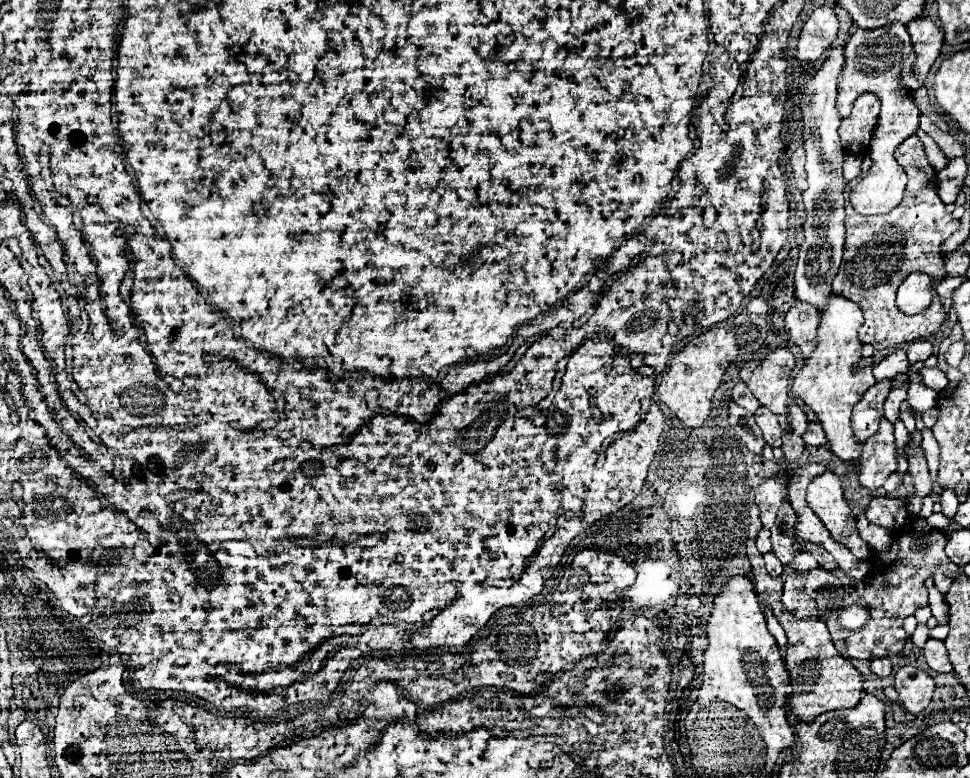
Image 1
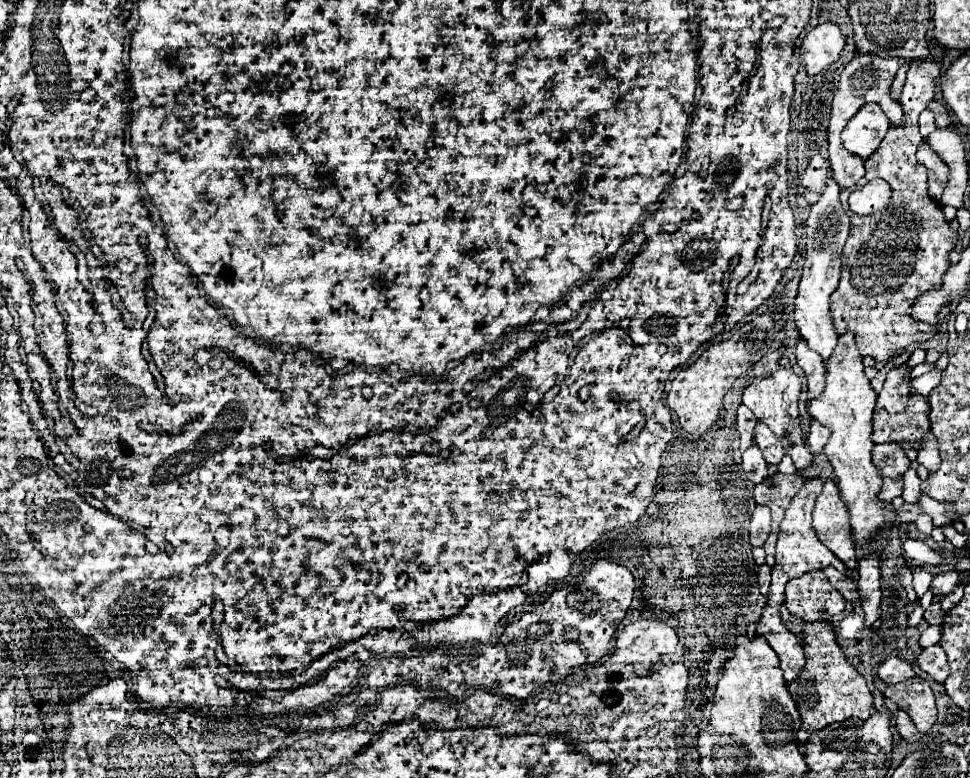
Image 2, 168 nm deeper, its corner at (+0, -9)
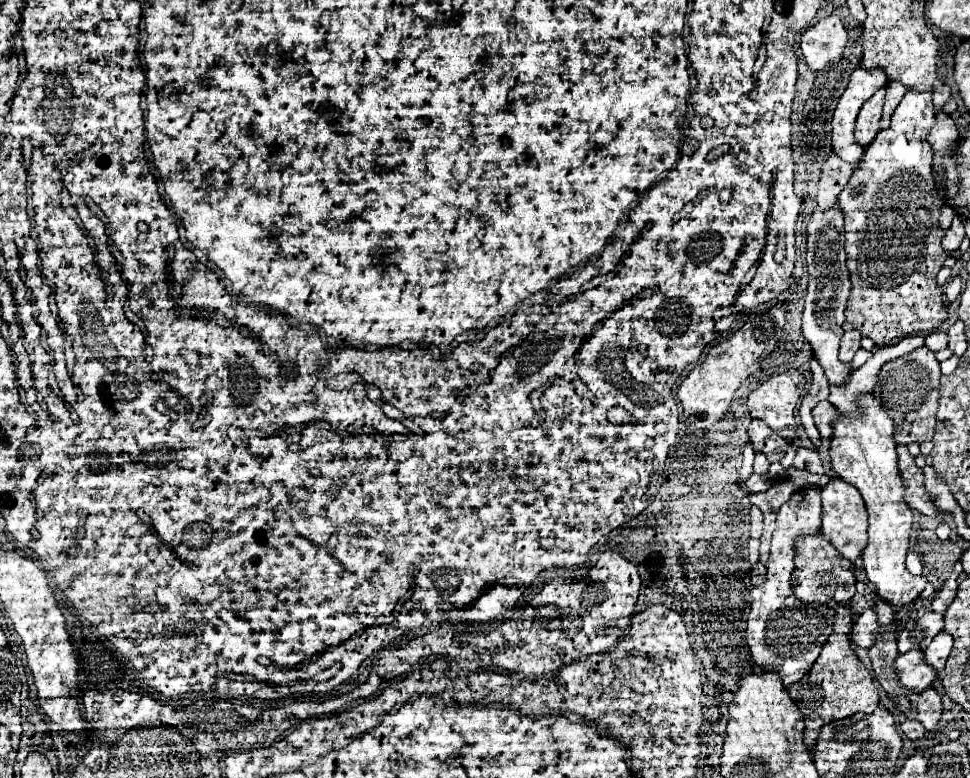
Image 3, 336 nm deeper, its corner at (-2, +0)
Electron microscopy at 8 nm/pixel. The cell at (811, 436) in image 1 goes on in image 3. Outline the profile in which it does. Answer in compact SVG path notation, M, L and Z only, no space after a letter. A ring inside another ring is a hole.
M826 400L826 402L818 402L818 404L814 406L812 414L814 414L814 422L816 422L816 428L818 428L820 436L830 438L830 436L832 436L832 422L836 420L838 410Z

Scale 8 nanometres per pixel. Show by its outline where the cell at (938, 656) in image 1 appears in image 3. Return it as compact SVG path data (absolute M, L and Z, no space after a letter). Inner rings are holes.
M940 632L940 634L930 642L930 646L926 648L924 658L926 658L926 662L928 662L936 672L942 672L942 670L944 670L944 662L946 662L946 658L950 656L950 650L952 650L952 636L948 636L946 632Z

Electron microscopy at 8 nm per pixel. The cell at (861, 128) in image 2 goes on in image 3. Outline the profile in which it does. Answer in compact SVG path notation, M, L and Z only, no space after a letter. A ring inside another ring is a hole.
M886 88L878 90L870 100L864 102L858 120L856 120L856 128L854 128L854 138L860 146L868 146L874 136L880 130L880 118L882 118L882 106L884 106L886 96Z

